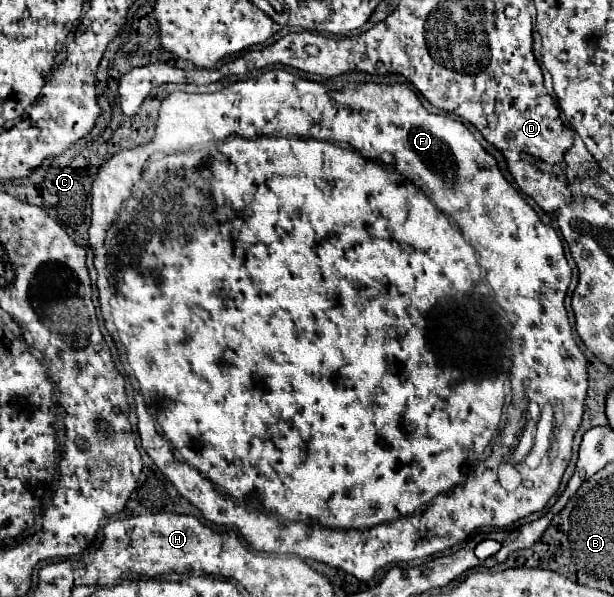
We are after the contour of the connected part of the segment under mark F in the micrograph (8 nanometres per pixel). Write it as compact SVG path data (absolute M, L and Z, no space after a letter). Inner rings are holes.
M272 69L272 71L268 71L268 73L262 73L258 79L236 81L234 85L230 85L230 87L226 87L226 89L222 89L222 91L216 91L216 93L184 93L184 91L176 91L176 93L168 95L168 97L162 101L154 139L152 139L148 145L142 145L142 147L136 147L136 149L130 149L130 151L118 151L108 163L104 163L104 165L98 169L98 175L96 175L94 183L92 183L92 225L90 225L90 231L88 231L88 233L90 233L88 243L90 243L92 249L104 249L104 233L106 233L108 229L110 229L108 239L106 239L108 256L106 258L94 258L94 266L97 260L100 262L100 265L101 262L105 262L106 270L109 274L108 280L114 287L109 305L116 327L116 334L111 335L108 330L107 332L110 335L110 340L112 339L113 343L115 343L120 362L124 368L124 373L129 377L134 388L134 394L136 392L134 399L136 399L136 415L138 415L140 443L142 443L142 447L146 449L146 453L152 457L152 461L158 465L158 469L174 483L174 487L178 489L178 493L180 493L182 497L186 497L192 505L196 505L208 521L218 523L218 525L236 527L236 529L244 535L244 539L248 541L248 545L250 545L252 549L264 551L264 553L278 553L278 555L290 555L290 553L292 553L292 555L298 555L298 557L302 557L302 559L322 561L322 563L326 563L326 565L330 565L330 567L342 569L342 571L354 575L354 577L360 579L360 581L370 581L370 579L374 577L374 573L376 573L380 567L388 565L388 563L412 561L412 559L430 557L430 555L434 555L434 553L440 553L440 551L444 551L444 549L450 549L450 547L462 543L462 541L464 541L474 529L478 529L478 527L506 527L506 525L510 525L510 523L514 523L514 521L518 521L518 519L522 519L522 517L526 517L526 515L530 515L530 513L542 511L544 505L548 503L548 499L558 491L560 481L562 481L562 475L564 475L564 471L566 471L566 467L568 467L568 463L570 463L570 457L572 457L572 439L574 439L574 433L578 431L580 421L582 421L584 399L586 399L586 389L588 389L588 375L586 375L586 365L588 365L588 363L586 363L582 351L578 349L578 345L576 345L574 339L572 339L570 319L568 319L568 313L566 313L566 309L564 309L564 297L566 297L566 289L568 289L568 285L570 285L570 275L572 275L572 269L570 269L570 265L568 265L568 261L566 261L566 257L564 257L564 247L562 247L562 243L560 243L556 231L550 229L550 227L546 227L546 225L538 219L536 211L524 201L524 197L504 179L504 175L500 173L500 169L498 169L494 157L484 151L484 147L480 145L480 141L476 141L476 137L470 133L470 129L468 129L462 121L458 121L458 119L428 113L428 111L422 107L422 103L418 101L416 93L410 91L406 85L400 85L400 83L398 83L398 85L362 83L362 85L356 85L356 87L346 87L346 89L342 89L342 91L336 93L336 91L330 91L324 83L314 83L314 81L300 79L300 77L292 75L292 73L286 71L286 69ZM334 143L348 143L348 145L352 145L352 149L364 153L364 157L370 159L370 161L366 161L360 153L356 153L356 151L352 151L352 149L342 149L342 147L334 145ZM508 317L510 317L510 323L512 323L512 331L510 331L512 345L508 345ZM508 369L510 369L512 397L516 397L516 399L528 399L528 401L536 402L538 405L542 405L542 403L548 401L548 403L554 407L556 421L558 421L558 423L556 423L554 441L552 441L552 449L550 449L548 455L542 459L542 463L540 463L536 469L528 469L528 467L524 467L524 465L518 465L518 471L520 471L520 475L522 475L522 485L520 485L516 491L506 491L506 489L502 489L502 485L498 483L498 473L496 473L496 471L498 471L498 465L500 465L500 461L502 461L498 455L490 455L492 461L480 461L480 463L476 463L472 468L462 469L466 463L474 463L474 461L484 453L484 449L492 443L492 437L494 437L494 433L496 433L496 429L498 429L498 425L500 425L500 417L502 417L504 383L492 383L490 377L500 375L500 373L502 373L502 375L508 375ZM202 473L204 473L216 487L224 489L224 493L228 493L236 503L246 503L246 505L250 505L252 511L248 511L248 507L236 505L228 495L216 491L214 485L212 485Z

